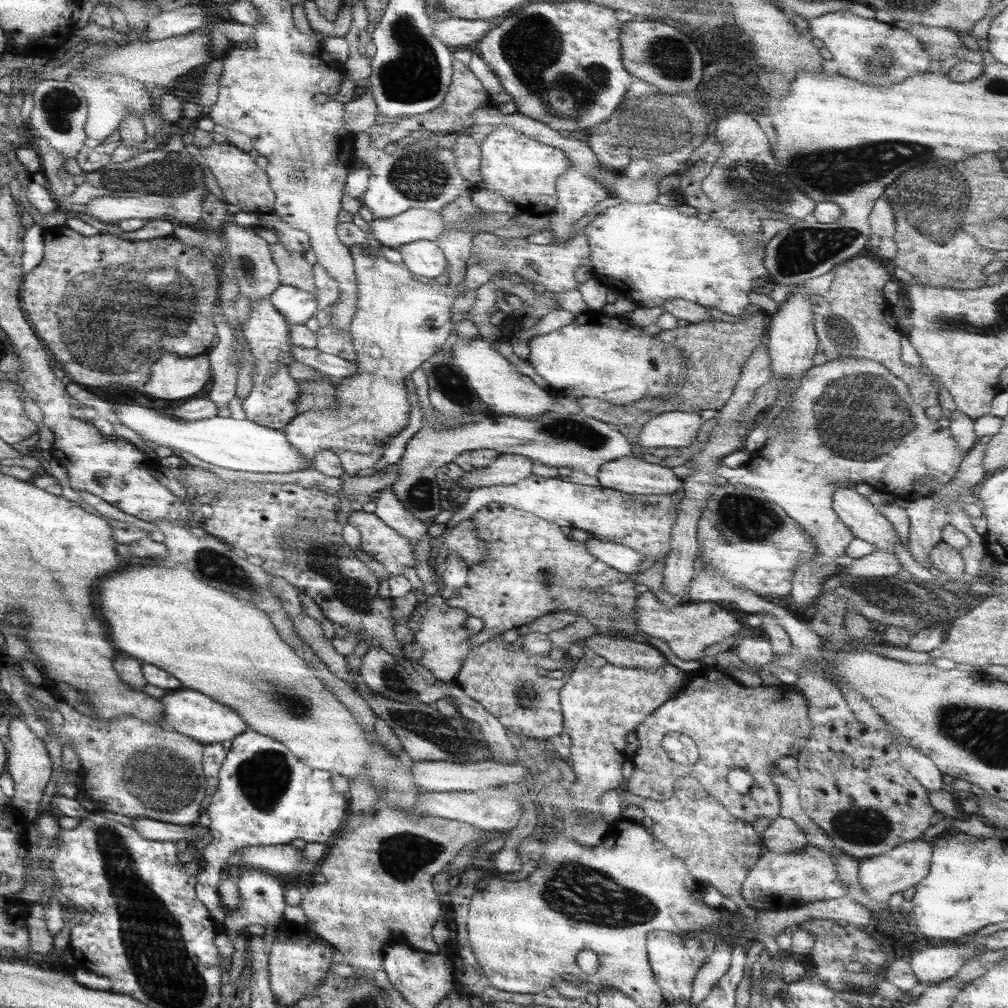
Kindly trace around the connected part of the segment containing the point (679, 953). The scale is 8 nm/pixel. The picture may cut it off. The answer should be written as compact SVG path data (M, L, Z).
M652 932L647 940L647 958L665 1002L672 1005L688 1001L691 998L692 982L707 958L698 936L691 933L682 938L672 932Z

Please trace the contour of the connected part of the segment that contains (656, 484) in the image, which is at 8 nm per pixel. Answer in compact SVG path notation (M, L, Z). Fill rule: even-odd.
M625 457L606 462L598 473L600 487L643 497L673 495L683 489L683 480L672 468Z

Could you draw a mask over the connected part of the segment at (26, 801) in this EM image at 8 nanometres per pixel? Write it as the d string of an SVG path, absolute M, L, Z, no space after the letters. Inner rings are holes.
M18 713L10 716L8 738L12 742L12 748L7 753L6 771L14 781L14 795L10 797L10 804L21 812L26 820L34 822L40 813L40 800L44 796L44 789L51 779L52 761L44 742L35 736Z

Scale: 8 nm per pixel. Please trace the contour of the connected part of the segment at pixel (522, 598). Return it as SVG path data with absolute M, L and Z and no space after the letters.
M491 503L474 516L471 516L478 537L486 541L485 557L468 569L465 585L447 594L448 606L460 608L469 616L479 618L484 628L471 636L473 646L484 644L494 636L501 636L505 631L524 624L530 624L537 618L558 612L576 613L578 618L594 625L596 634L610 638L630 638L638 633L636 616L636 599L641 594L636 590L636 583L615 568L604 564L589 553L584 542L570 540L564 536L556 524L548 520L537 519L534 515L514 509L509 505Z

